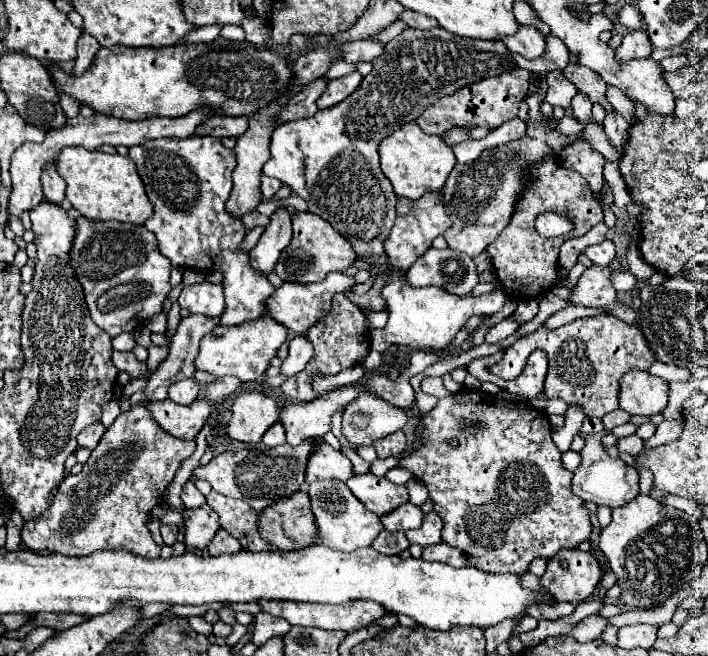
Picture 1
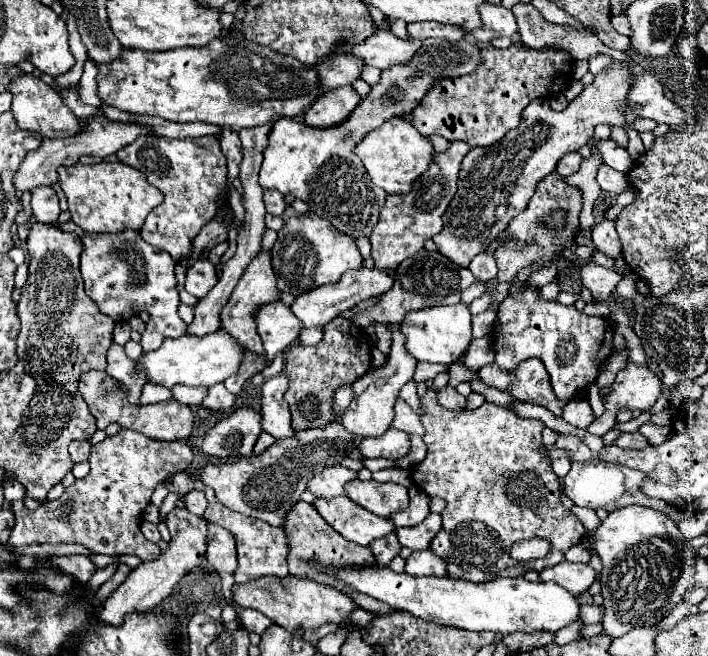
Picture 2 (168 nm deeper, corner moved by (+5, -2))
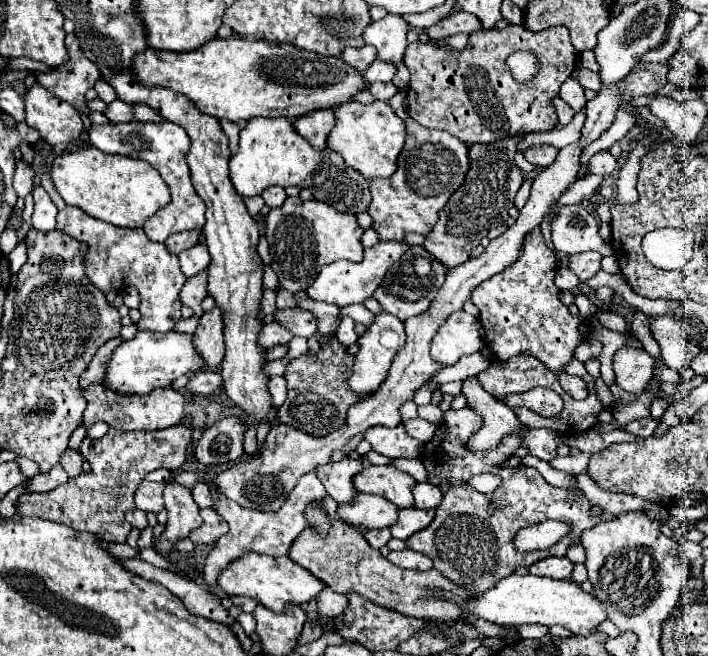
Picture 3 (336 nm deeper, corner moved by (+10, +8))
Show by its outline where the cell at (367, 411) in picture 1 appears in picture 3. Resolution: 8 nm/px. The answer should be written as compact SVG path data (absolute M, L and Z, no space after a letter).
M378 314L376 322L372 326L368 326L366 334L358 338L360 350L356 354L356 364L354 364L354 372L348 378L348 386L350 390L360 398L368 398L370 394L374 394L378 390L378 386L386 380L386 374L390 370L390 362L394 360L394 354L398 354L398 350L406 344L406 332L404 332L404 324L390 316L390 314Z

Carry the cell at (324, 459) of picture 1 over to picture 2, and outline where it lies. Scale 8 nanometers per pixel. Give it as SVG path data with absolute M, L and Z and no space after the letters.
M345 466L327 468L327 470L319 472L313 480L309 480L307 490L321 498L335 498L335 496L343 496L345 494L343 486L355 478L357 478L357 472L353 472Z

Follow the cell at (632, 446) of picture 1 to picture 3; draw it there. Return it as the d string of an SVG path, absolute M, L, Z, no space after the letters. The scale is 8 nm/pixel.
M640 418L640 420L634 420L630 424L624 426L624 432L636 436L636 438L648 438L648 436L654 436L654 430L656 430L658 422L654 418Z

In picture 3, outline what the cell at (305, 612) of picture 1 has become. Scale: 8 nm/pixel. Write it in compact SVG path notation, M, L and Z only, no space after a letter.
M244 554L242 558L234 560L226 570L222 570L218 584L228 596L240 594L240 596L254 598L258 604L270 608L272 612L284 612L288 604L304 606L310 600L316 600L318 594L326 588L322 580L306 572L300 564L292 562L288 556L272 558L264 554Z

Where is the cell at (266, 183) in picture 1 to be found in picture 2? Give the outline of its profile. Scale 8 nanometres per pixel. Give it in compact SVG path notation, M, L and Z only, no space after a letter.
M275 190L265 192L265 194L263 194L263 200L265 200L267 212L271 212L271 214L275 214L275 216L281 216L283 210L285 210L285 206L287 206L285 200L283 200L283 194L281 194L281 192L275 192Z

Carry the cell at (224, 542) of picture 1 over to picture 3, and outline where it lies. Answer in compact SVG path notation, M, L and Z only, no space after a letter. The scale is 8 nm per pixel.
M204 508L200 510L200 516L204 520L204 524L200 528L196 528L194 532L190 532L190 540L194 544L214 544L222 534L226 534L228 524L222 516L218 516L212 508Z

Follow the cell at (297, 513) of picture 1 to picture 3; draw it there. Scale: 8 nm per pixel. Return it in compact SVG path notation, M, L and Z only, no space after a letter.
M328 518L328 520L330 520L330 530L326 536L320 536L314 526L308 526L294 540L294 544L288 550L288 556L294 562L298 562L300 566L304 566L306 570L310 570L316 578L320 578L334 592L340 592L340 594L356 592L378 606L392 608L404 616L414 616L414 618L424 618L424 620L434 618L440 622L452 622L458 618L472 618L470 614L458 610L458 606L454 602L444 602L440 598L426 594L426 586L438 586L438 588L446 588L454 594L468 596L466 590L462 590L454 582L446 580L434 568L430 572L420 572L420 570L414 572L414 570L398 568L390 560L386 560L378 550L374 550L366 542L362 532L358 532L356 528L344 524L336 518Z

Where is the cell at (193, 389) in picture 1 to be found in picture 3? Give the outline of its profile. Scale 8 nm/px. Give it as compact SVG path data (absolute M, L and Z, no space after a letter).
M198 372L190 378L190 382L186 384L186 388L194 394L210 394L214 392L218 386L222 384L222 376L218 372Z

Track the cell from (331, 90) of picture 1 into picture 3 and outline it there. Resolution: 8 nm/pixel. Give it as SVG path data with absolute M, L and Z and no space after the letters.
M314 110L314 114L306 114L306 118L296 118L294 128L320 150L326 146L328 132L334 128L334 110Z

